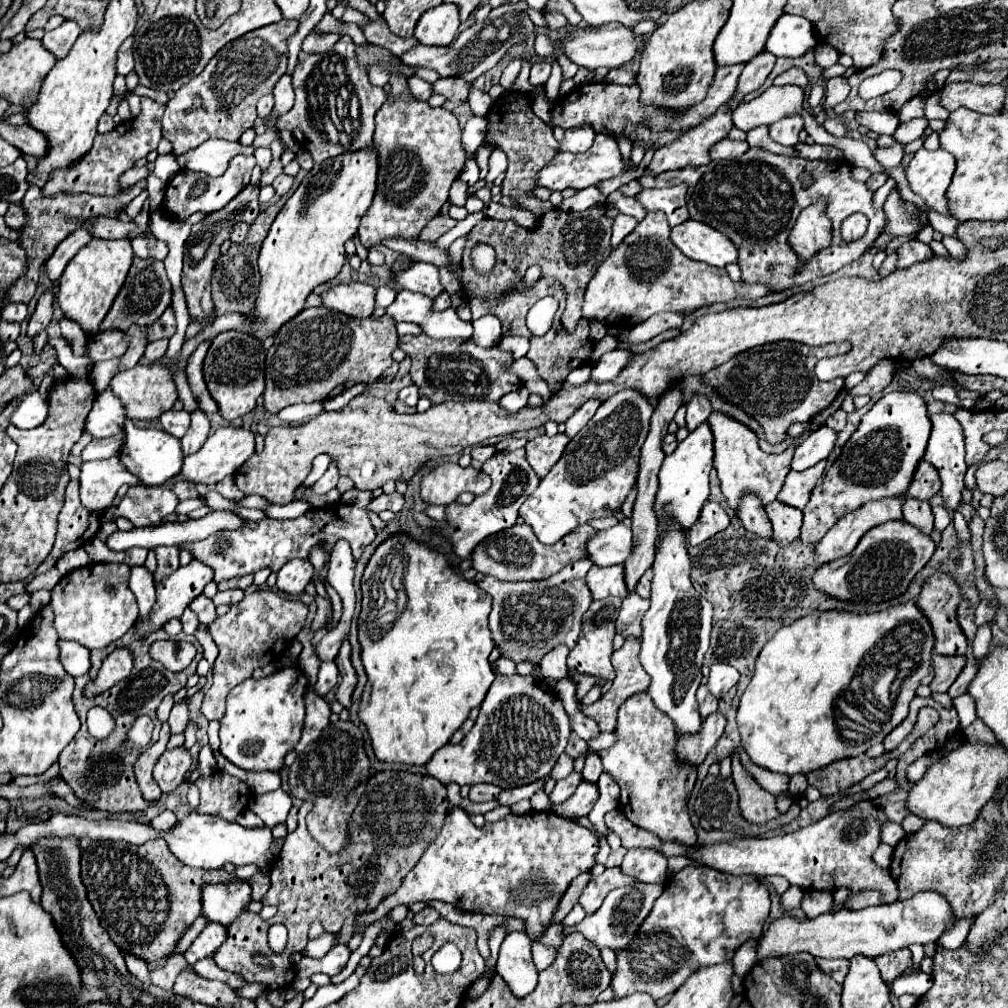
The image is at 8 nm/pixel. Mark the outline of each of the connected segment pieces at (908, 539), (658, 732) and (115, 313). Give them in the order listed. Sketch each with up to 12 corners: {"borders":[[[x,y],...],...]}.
{"borders":[[[903,519],[821,565],[817,589],[879,603],[931,559],[931,535]],[[647,693],[599,751],[619,809],[661,841],[697,843],[685,803],[697,769]],[[133,259],[101,329],[153,325],[171,303],[163,261]]]}

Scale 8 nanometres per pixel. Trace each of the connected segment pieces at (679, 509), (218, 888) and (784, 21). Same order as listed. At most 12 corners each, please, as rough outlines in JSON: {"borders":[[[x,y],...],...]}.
{"borders":[[[707,423],[665,457],[655,513],[689,529],[709,497]],[[247,881],[203,889],[203,915],[229,925],[247,913]],[[783,13],[767,37],[775,57],[799,57],[817,45],[805,17]]]}

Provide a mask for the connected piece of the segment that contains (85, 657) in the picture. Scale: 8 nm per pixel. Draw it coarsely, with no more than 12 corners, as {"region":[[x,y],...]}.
{"region":[[59,641],[61,661],[69,675],[91,669],[91,651],[75,641]]}

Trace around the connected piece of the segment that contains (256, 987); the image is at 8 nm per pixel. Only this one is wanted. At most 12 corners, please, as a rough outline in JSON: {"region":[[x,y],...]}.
{"region":[[252,983],[237,989],[242,997],[254,1000],[266,988],[263,984]]}

